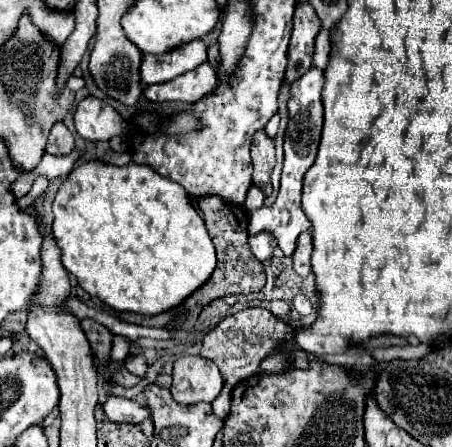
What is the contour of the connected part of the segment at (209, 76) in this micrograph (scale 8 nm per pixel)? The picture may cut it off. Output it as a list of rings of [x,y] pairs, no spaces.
[[[203,63],[199,65],[199,69],[193,69],[191,73],[183,73],[183,77],[177,77],[175,81],[145,87],[143,95],[149,101],[195,103],[205,95],[209,95],[215,89],[215,85],[217,85],[217,71],[211,69],[211,65]]]

